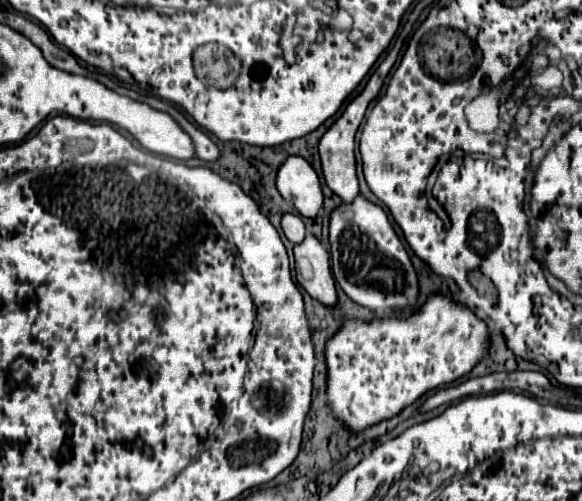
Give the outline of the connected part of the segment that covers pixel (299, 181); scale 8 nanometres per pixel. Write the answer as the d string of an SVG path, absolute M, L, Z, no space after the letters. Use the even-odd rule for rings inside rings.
M288 157L276 179L280 195L306 219L316 219L324 195L316 171L302 157Z

